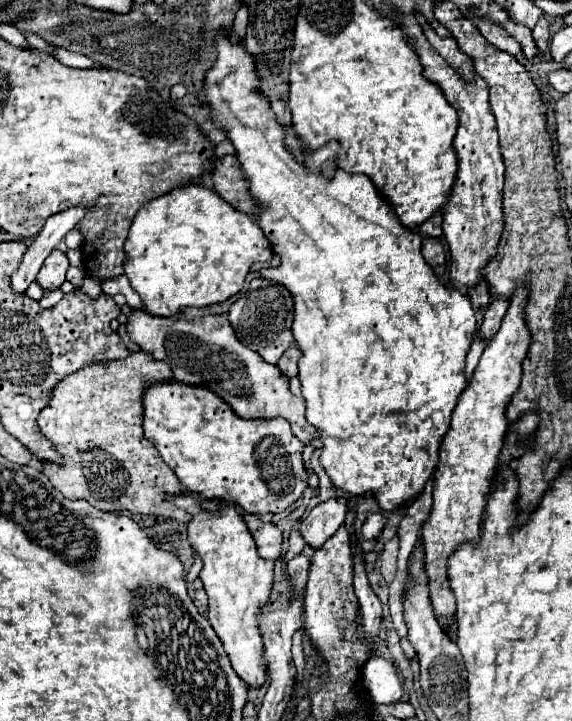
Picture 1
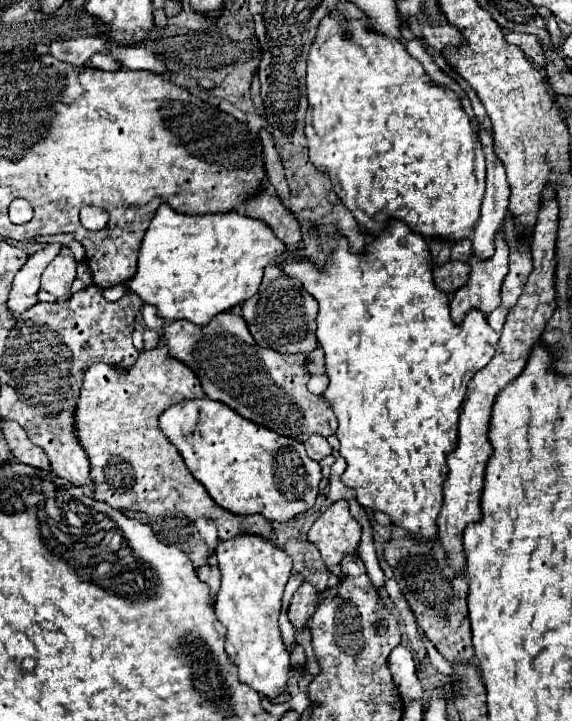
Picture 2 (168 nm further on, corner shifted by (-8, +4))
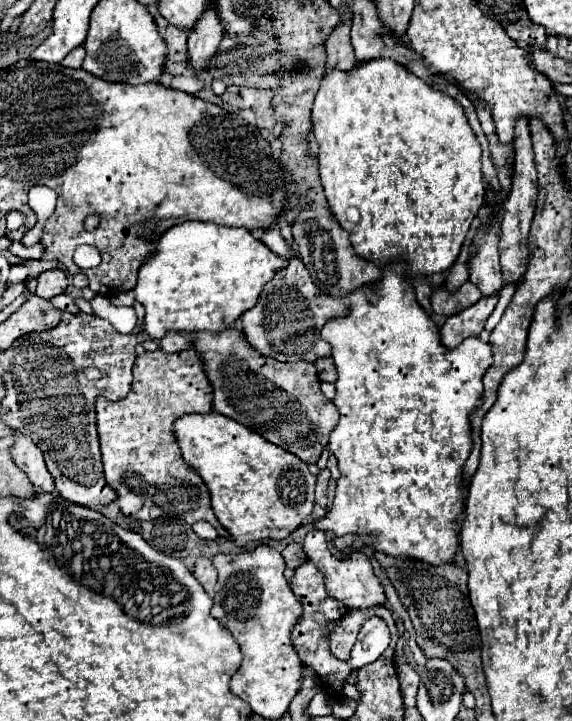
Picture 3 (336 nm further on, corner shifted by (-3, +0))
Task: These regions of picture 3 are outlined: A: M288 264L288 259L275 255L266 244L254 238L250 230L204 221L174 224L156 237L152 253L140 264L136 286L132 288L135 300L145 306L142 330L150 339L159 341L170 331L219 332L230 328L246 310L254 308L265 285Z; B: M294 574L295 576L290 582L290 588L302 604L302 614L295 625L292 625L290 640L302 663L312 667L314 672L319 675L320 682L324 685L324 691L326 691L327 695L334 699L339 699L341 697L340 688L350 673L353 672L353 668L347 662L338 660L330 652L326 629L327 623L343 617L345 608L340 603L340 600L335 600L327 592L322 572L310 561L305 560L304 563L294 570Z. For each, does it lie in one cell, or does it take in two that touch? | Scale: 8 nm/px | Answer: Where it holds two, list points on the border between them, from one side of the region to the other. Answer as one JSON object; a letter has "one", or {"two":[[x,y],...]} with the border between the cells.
{"A":"one","B":"one"}

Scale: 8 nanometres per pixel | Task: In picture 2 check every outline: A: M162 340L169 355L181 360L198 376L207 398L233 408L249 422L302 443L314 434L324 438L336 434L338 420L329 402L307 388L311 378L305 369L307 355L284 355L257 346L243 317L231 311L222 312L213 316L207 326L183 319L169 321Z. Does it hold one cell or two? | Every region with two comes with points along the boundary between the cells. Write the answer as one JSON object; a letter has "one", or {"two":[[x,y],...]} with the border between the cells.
{"A":"one"}

